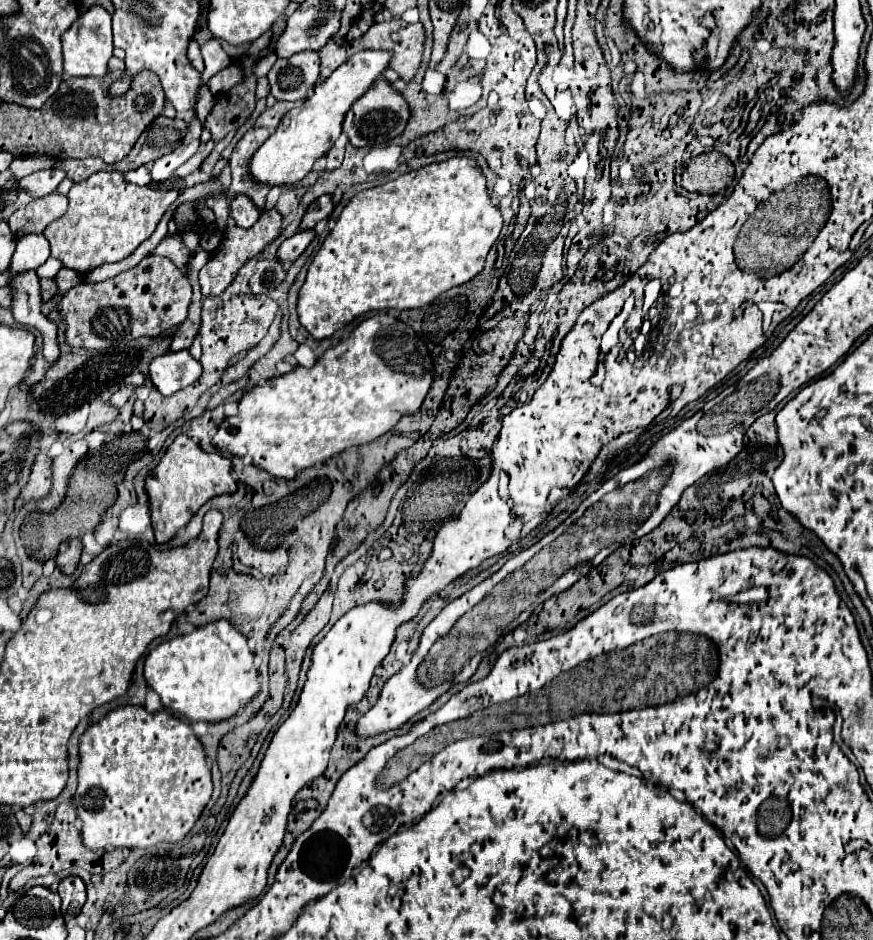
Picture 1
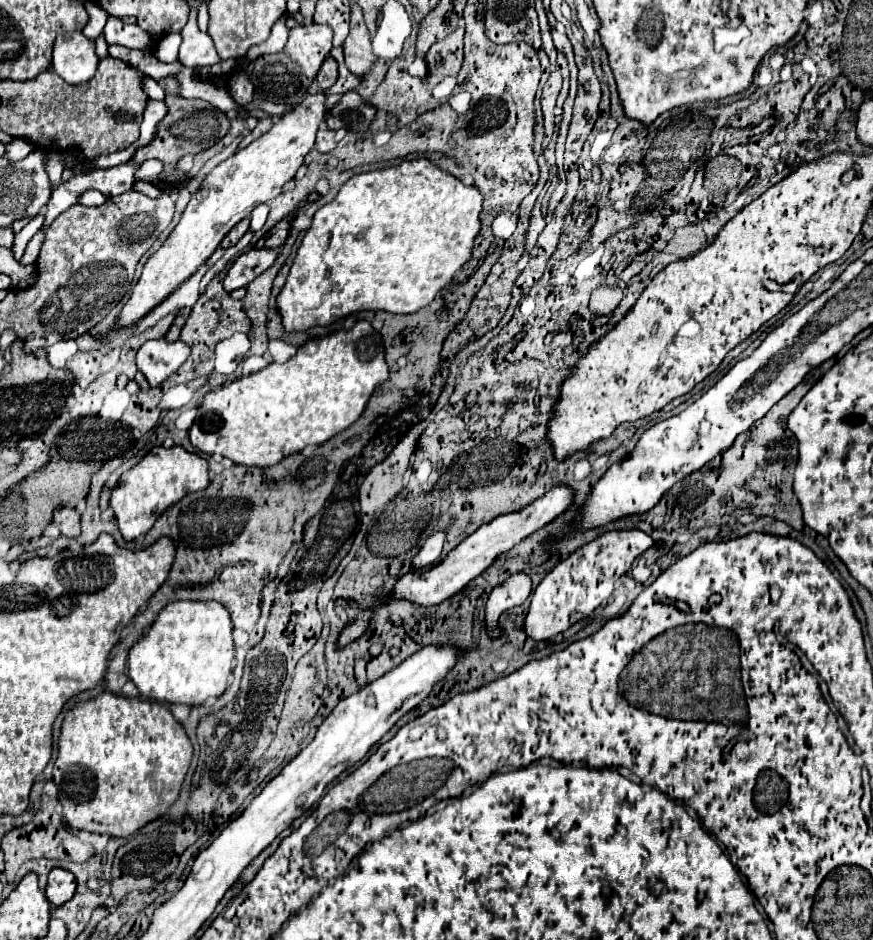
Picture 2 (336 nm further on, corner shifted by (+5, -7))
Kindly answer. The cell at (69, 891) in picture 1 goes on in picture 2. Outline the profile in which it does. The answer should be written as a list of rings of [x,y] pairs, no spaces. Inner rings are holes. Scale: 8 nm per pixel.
[[[54,868],[48,874],[48,886],[46,886],[46,898],[50,900],[50,904],[58,906],[64,904],[66,900],[70,900],[76,892],[76,880],[74,874],[68,870],[60,870]]]

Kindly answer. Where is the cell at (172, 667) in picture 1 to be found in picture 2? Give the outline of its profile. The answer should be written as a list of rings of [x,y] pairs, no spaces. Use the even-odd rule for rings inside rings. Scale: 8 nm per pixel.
[[[178,600],[168,604],[150,626],[150,630],[130,648],[128,674],[142,696],[164,704],[186,704],[200,706],[212,698],[218,698],[228,688],[228,678],[234,668],[234,642],[232,642],[232,620],[228,610],[220,602],[190,602]]]

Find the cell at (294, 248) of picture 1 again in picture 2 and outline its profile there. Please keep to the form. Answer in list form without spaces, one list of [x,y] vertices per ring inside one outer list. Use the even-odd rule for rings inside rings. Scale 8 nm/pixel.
[[[248,250],[238,260],[234,260],[232,268],[228,270],[228,276],[224,280],[224,290],[232,292],[240,286],[250,284],[254,278],[258,278],[266,268],[274,266],[274,260],[278,258],[278,250]]]

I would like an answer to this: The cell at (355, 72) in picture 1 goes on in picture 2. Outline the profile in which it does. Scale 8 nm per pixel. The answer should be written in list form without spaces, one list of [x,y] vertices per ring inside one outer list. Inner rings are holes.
[[[308,94],[290,112],[280,116],[280,120],[270,128],[268,134],[254,140],[248,148],[238,150],[232,158],[218,164],[206,176],[200,190],[188,202],[180,222],[176,224],[168,240],[156,254],[148,258],[130,300],[120,312],[118,326],[128,326],[144,318],[154,306],[164,302],[164,298],[168,298],[186,278],[190,278],[198,270],[198,266],[202,266],[210,258],[210,254],[220,246],[222,238],[240,220],[248,218],[258,204],[270,202],[282,194],[282,186],[294,178],[306,154],[314,148],[316,132],[318,126],[326,120],[326,112],[326,94]]]

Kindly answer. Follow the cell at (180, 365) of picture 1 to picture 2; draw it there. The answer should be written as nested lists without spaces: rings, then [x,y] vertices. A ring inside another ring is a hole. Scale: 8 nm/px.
[[[148,340],[136,354],[136,366],[146,376],[150,388],[158,388],[158,384],[168,380],[188,360],[188,356],[190,346],[182,340]]]

